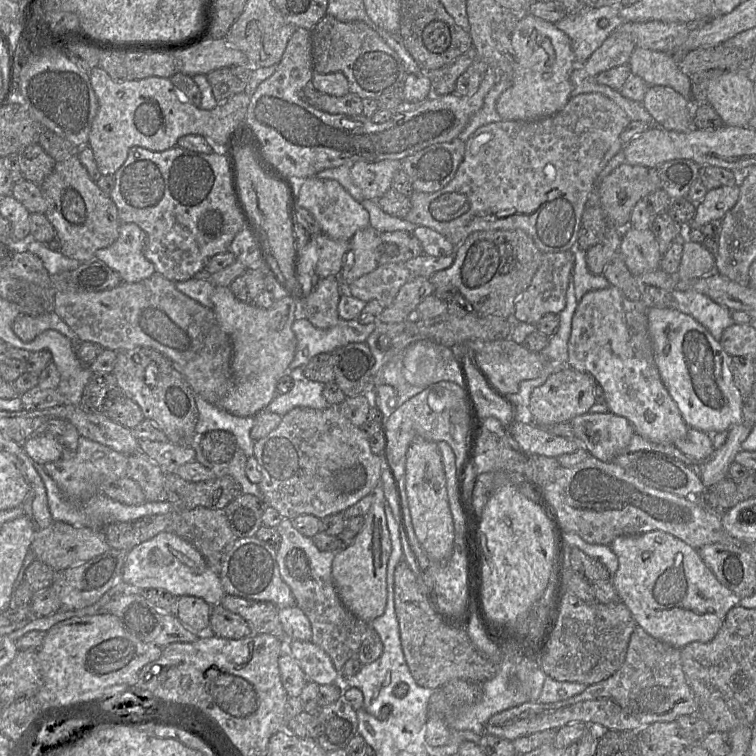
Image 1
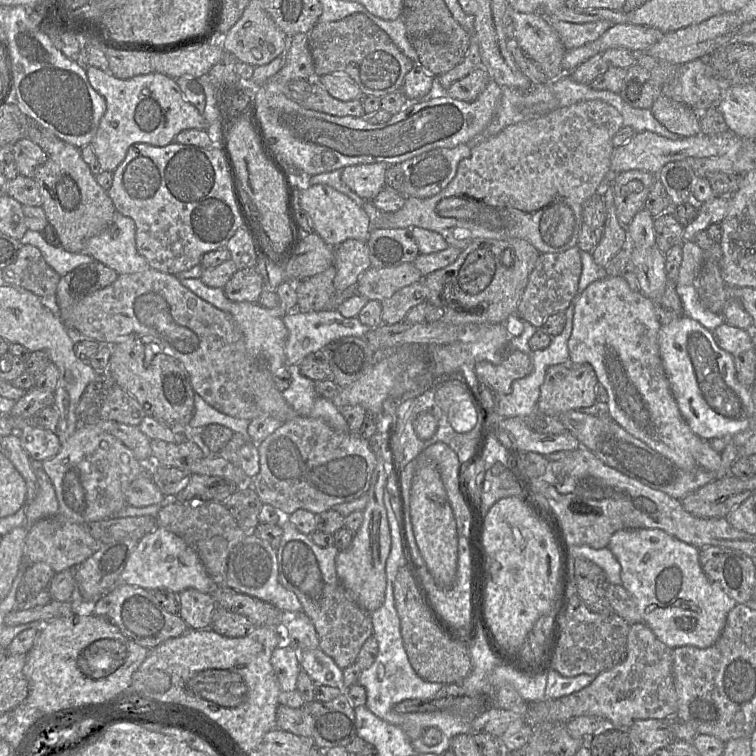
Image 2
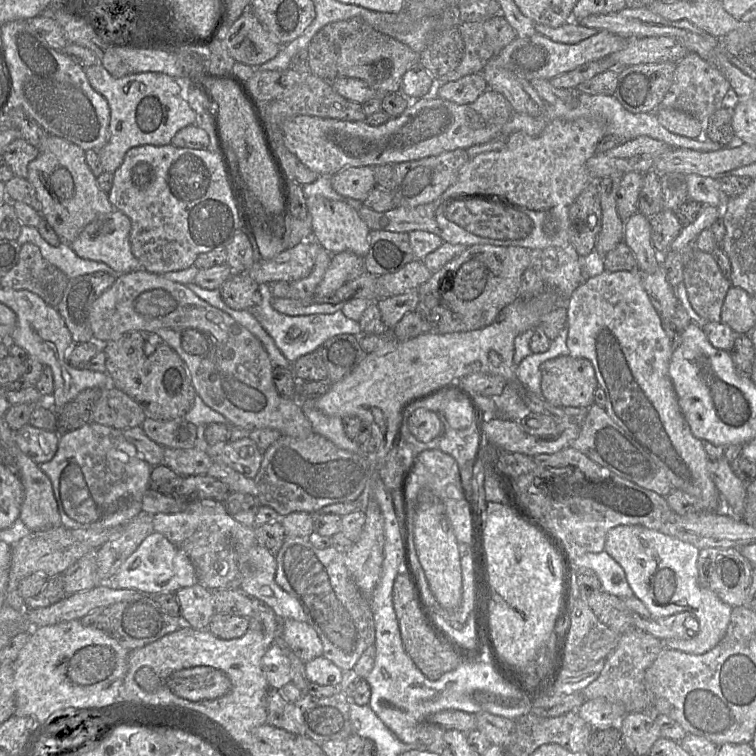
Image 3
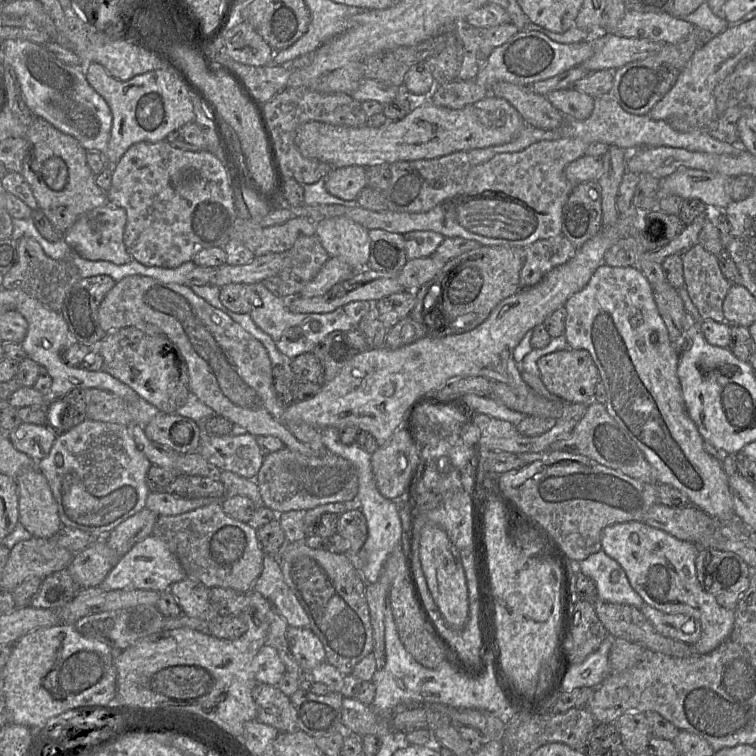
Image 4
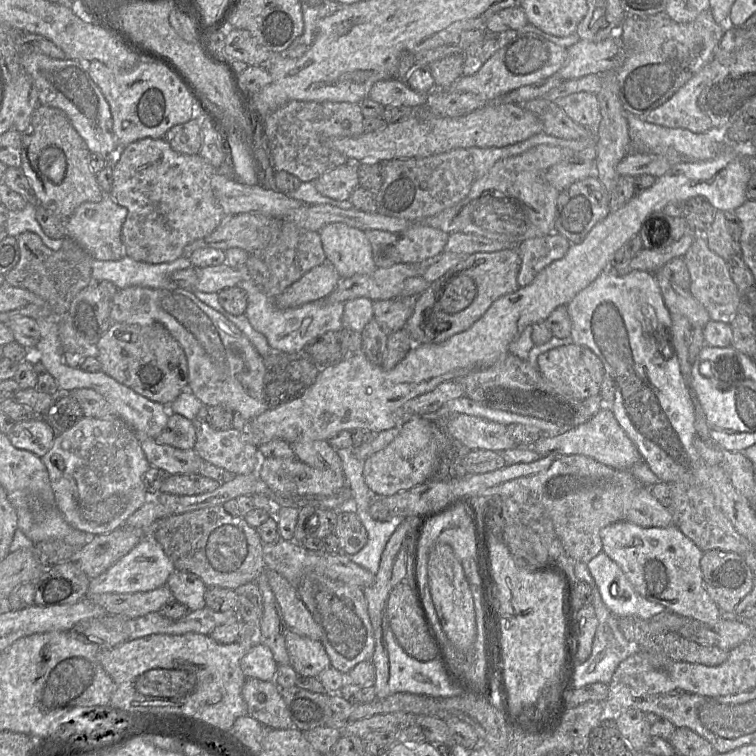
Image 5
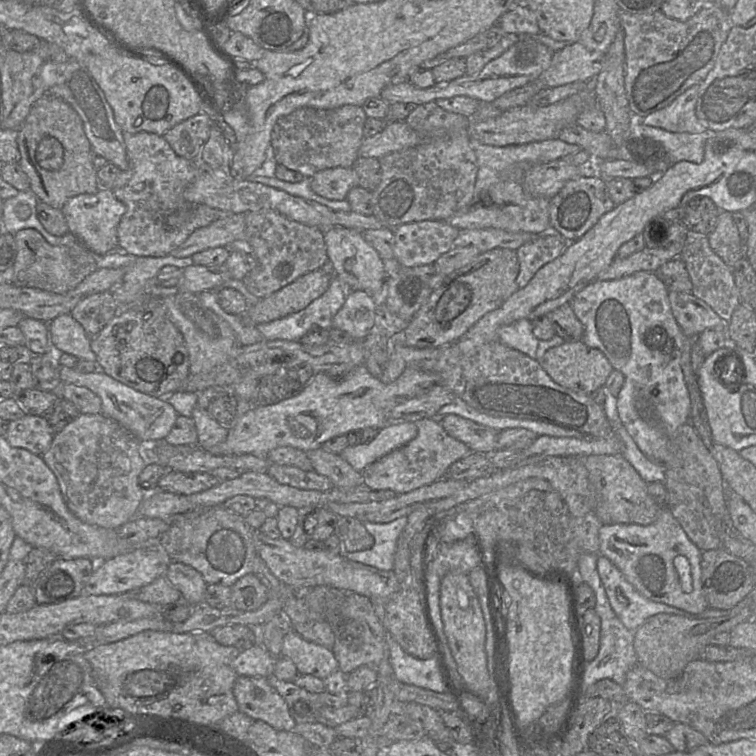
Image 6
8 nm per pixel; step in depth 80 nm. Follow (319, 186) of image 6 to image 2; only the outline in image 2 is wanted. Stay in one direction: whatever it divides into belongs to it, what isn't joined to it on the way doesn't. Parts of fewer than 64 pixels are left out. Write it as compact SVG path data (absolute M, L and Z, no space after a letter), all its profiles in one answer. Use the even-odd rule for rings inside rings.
M385 163L351 165L342 169L341 180L362 199L371 201L385 188L387 166Z

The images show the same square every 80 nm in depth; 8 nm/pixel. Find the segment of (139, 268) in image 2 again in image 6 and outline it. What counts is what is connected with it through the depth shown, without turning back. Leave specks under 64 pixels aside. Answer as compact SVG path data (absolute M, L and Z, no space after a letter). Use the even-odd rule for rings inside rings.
M102 188L95 194L80 194L66 201L62 207L70 233L74 234L96 255L105 255L119 248L117 228L126 206L113 194L112 189Z

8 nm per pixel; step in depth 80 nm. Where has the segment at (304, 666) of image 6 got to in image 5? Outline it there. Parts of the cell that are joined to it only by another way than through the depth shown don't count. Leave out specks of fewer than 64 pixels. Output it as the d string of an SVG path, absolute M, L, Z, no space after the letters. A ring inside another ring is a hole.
M287 630L285 642L290 665L298 675L318 677L321 672L331 666L321 641L301 636L293 630Z

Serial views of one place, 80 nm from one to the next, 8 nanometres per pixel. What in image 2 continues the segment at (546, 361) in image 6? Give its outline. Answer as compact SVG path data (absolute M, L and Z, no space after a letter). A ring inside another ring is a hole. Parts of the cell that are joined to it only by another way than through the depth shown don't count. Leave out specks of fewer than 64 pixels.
M566 362L547 368L540 387L537 411L557 416L569 410L579 410L596 403L597 377L589 363Z

